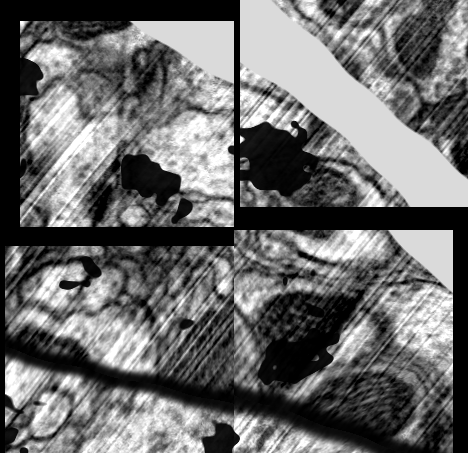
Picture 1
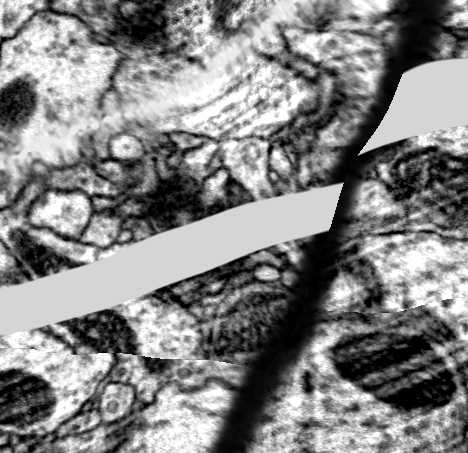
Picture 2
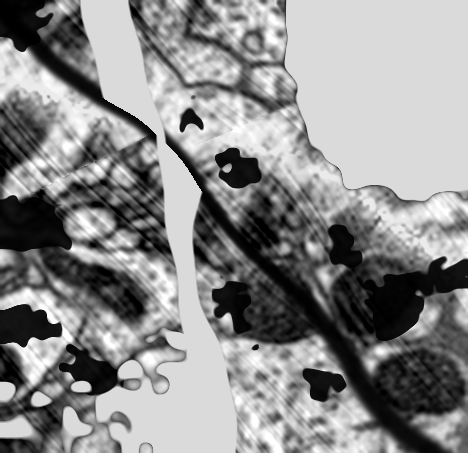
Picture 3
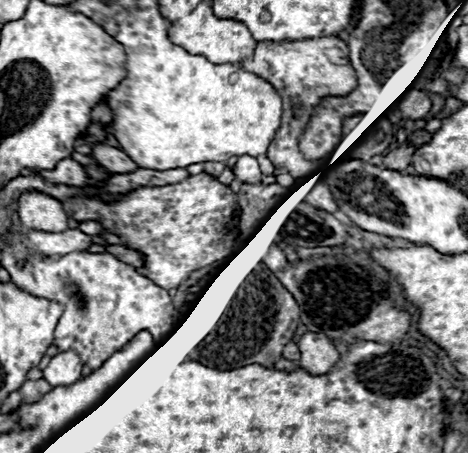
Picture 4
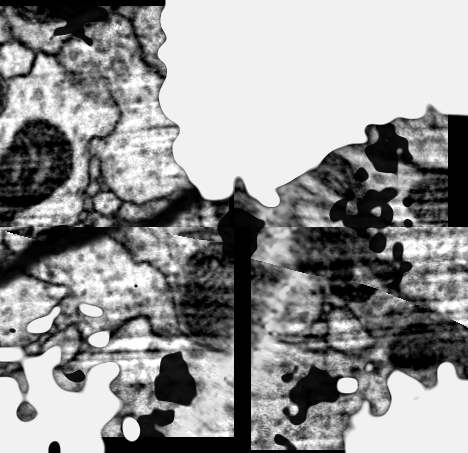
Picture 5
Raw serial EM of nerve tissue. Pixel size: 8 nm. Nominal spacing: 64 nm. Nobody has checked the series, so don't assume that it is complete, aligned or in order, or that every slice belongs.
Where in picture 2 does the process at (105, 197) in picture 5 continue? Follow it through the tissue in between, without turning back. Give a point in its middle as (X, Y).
(127, 149)

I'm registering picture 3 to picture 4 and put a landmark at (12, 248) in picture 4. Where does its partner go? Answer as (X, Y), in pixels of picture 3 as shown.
(53, 252)

